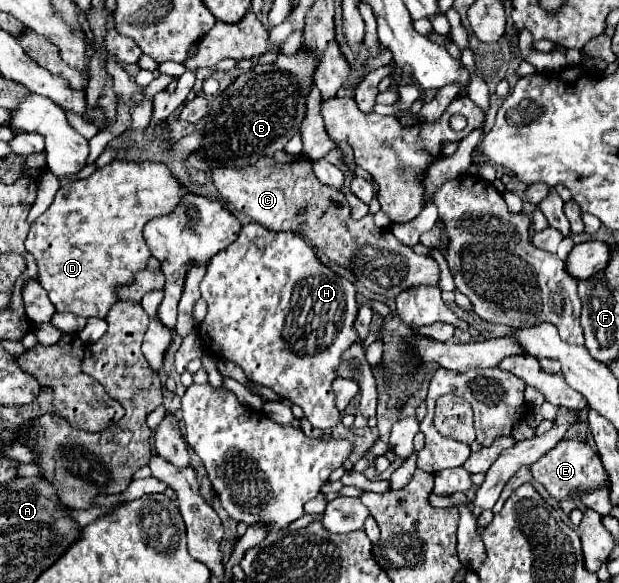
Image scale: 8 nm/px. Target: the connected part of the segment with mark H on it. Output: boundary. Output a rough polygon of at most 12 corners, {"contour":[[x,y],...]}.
{"contour":[[251,222],[201,282],[199,336],[339,422],[353,282]]}

